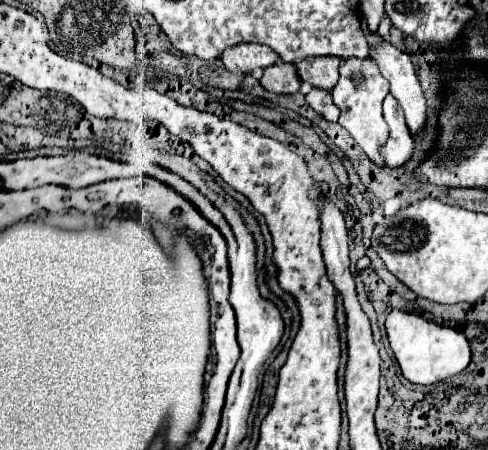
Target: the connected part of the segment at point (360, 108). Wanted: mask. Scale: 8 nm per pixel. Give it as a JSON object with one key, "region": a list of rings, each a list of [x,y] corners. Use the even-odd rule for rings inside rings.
{"region":[[[350,58],[340,64],[340,80],[332,90],[334,104],[340,108],[338,124],[348,130],[348,134],[356,140],[356,144],[370,158],[370,162],[374,162],[380,168],[386,166],[386,162],[380,154],[380,148],[384,146],[384,142],[388,138],[388,124],[382,118],[382,100],[388,92],[390,92],[390,84],[380,74],[376,62],[374,60],[358,60],[358,58]]]}

